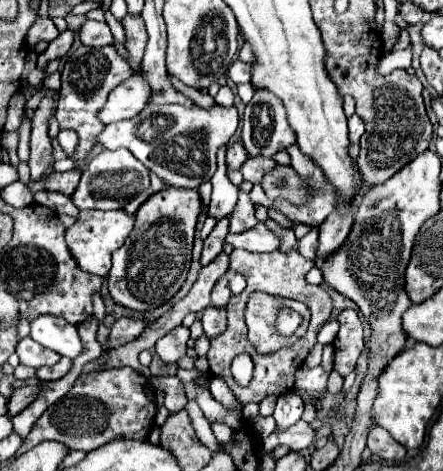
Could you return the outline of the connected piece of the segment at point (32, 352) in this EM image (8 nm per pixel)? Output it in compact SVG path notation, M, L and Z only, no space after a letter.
M25 337L19 341L17 345L17 355L19 355L19 361L23 365L29 365L29 367L43 367L43 365L55 365L61 357L51 351L51 349L45 349L43 345L35 343L31 337Z

